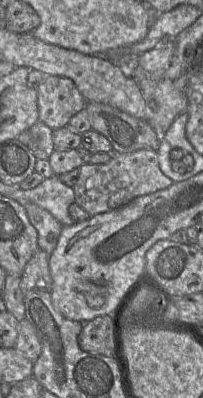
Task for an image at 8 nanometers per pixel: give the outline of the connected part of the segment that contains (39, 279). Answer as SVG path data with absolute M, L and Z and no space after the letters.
M37 250L26 264L20 277L20 289L23 294L28 291L51 292L52 278L48 257L43 250Z

